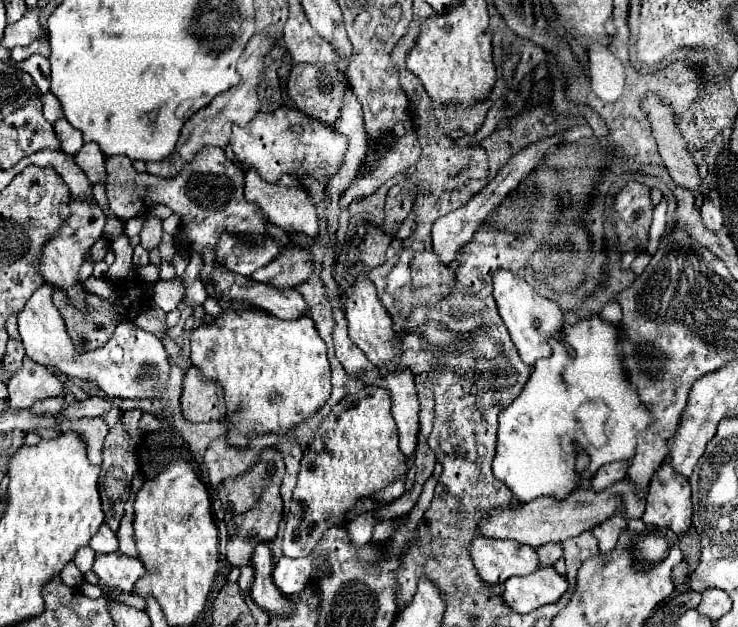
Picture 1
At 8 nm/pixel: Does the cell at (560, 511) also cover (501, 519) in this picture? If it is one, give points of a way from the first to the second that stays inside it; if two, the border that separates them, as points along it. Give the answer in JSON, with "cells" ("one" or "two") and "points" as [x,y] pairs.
{"cells":"one","points":[[531,518]]}

